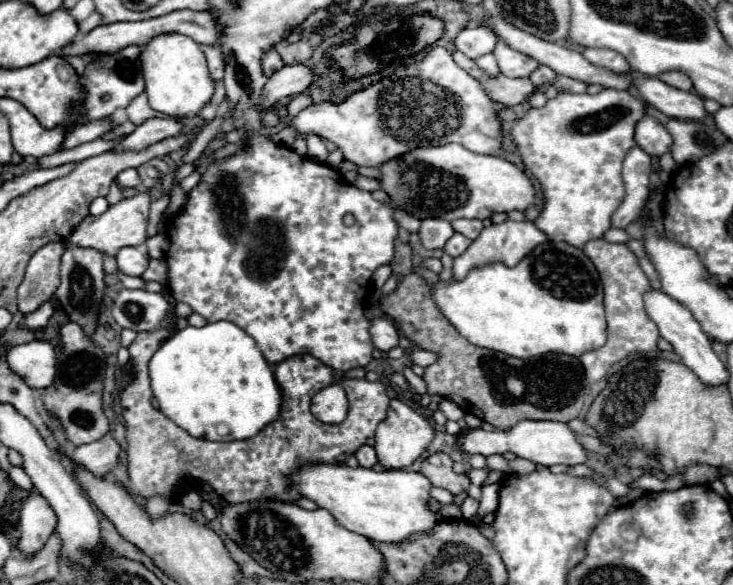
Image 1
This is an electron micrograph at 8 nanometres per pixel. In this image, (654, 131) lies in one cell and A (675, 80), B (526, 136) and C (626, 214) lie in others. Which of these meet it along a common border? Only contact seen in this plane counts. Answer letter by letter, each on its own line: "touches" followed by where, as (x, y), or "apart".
A: apart
B: touches (634, 129)
C: touches (644, 150)

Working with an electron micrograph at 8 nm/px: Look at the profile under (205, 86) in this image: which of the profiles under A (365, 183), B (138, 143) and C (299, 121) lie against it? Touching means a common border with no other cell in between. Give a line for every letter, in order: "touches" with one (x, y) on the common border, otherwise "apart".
A: apart
B: touches (174, 117)
C: apart

